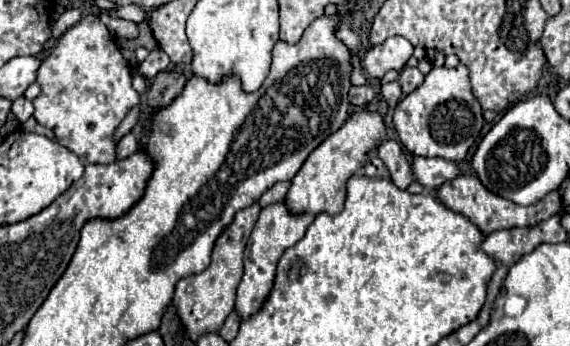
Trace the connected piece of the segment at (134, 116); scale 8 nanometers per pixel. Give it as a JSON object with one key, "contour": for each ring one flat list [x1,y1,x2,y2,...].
{"contour":[[132,108,132,110,126,114,126,118,122,120,122,124,116,128,116,132,114,132,114,140,118,142,124,134,128,134,128,132,138,124,138,120,140,120,140,108]]}

